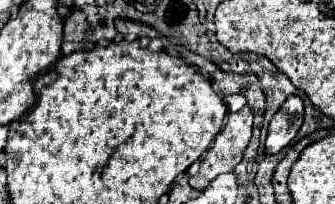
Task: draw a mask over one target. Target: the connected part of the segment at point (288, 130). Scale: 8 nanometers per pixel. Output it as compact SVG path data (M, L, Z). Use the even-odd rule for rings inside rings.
M289 96L269 122L269 132L265 140L267 154L277 154L283 148L287 148L291 140L297 136L301 124L303 124L303 100L299 96Z

